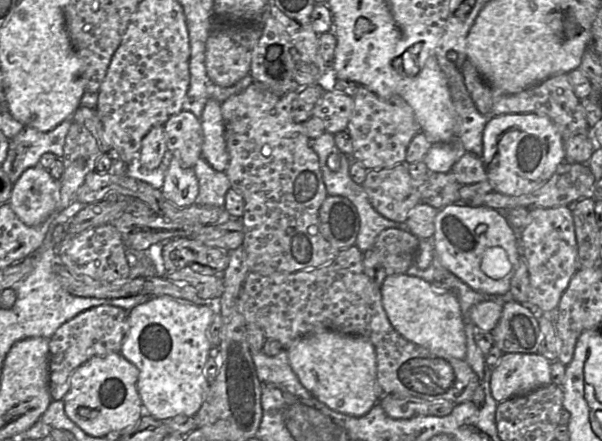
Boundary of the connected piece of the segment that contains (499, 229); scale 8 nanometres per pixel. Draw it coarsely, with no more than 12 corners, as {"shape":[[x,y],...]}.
{"shape":[[485,206],[434,219],[442,265],[473,290],[505,295],[515,233]]}

